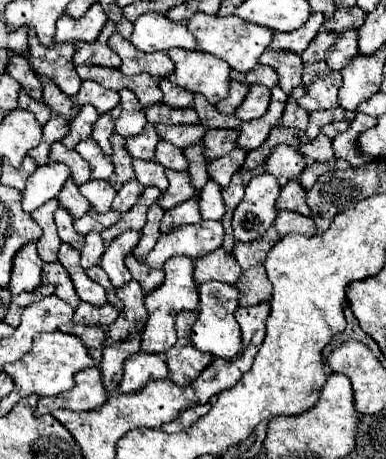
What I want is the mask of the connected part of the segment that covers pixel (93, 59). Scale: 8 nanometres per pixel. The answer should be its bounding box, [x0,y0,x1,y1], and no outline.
[72,21,120,69]

